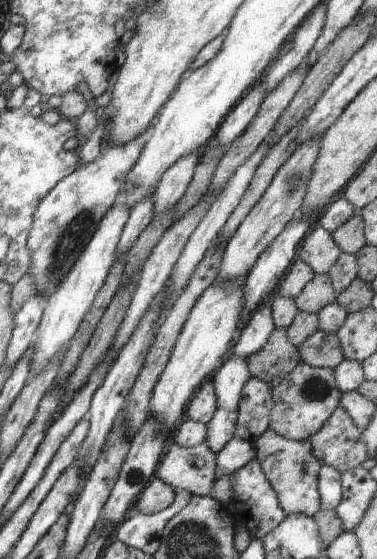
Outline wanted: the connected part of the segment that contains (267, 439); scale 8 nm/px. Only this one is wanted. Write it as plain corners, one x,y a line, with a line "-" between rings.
267,429
253,443
256,458
259,461
265,478
277,493
279,506
286,516
289,514
305,514
315,516
321,510
320,494
318,491
318,470
321,468
319,459
312,453
312,444
309,440
296,441
283,438
277,432

